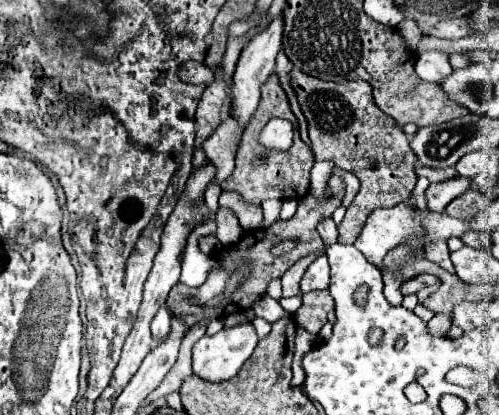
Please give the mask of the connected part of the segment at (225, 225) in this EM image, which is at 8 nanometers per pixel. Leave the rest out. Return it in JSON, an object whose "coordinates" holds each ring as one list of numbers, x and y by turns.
{"coordinates":[[220,208,218,216,216,216,216,224,218,224,218,240,222,242,222,246,234,246,240,240,242,228,238,218,234,216,234,212]]}

